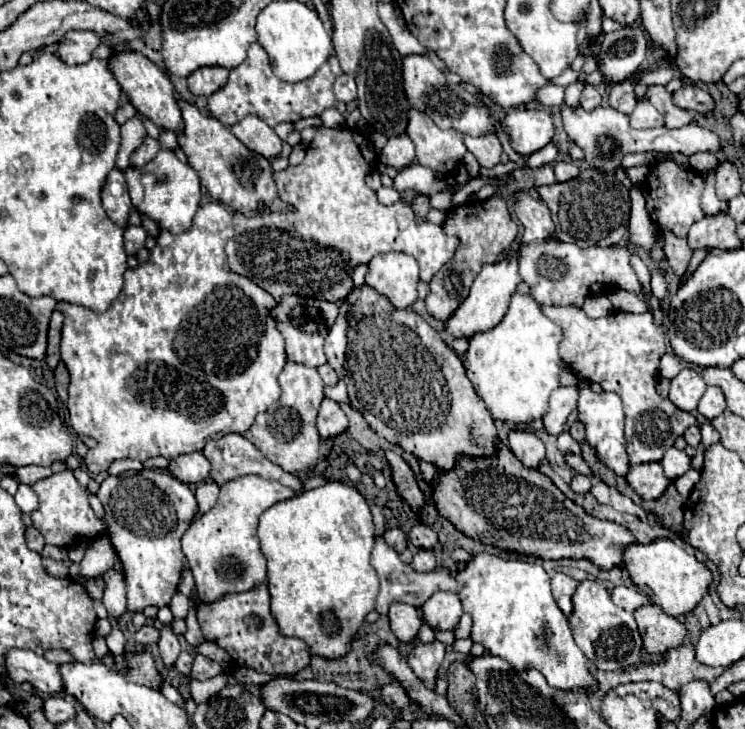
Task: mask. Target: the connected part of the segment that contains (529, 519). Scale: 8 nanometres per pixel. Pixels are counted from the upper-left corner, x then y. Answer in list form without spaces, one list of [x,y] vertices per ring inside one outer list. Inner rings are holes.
[[[504,446],[498,448],[496,458],[462,456],[450,472],[438,476],[434,500],[438,512],[462,534],[484,544],[488,542],[544,560],[586,558],[602,570],[612,570],[622,564],[624,550],[636,542],[628,528],[584,512],[584,508],[568,500],[550,478],[524,468]]]

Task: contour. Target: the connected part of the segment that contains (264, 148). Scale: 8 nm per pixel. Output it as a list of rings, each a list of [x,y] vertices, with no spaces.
[[[246,116],[238,124],[232,126],[232,134],[248,146],[248,150],[272,160],[282,150],[282,140],[276,136],[276,132],[258,116]]]

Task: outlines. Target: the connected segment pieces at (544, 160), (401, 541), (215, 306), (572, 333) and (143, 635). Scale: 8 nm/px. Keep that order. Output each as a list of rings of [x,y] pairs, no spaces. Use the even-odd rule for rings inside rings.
[[[550,142],[548,146],[544,146],[542,150],[534,152],[530,158],[528,158],[528,166],[530,168],[538,168],[538,166],[544,166],[544,164],[552,164],[556,158],[558,158],[558,146],[554,142]]]
[[[390,528],[384,532],[384,542],[396,552],[402,552],[406,548],[406,534],[400,528]]]
[[[208,202],[198,208],[198,212],[192,220],[192,226],[184,234],[172,234],[170,230],[160,230],[160,234],[156,238],[156,246],[154,246],[154,250],[150,250],[148,262],[126,270],[124,290],[120,292],[120,296],[112,302],[112,306],[106,312],[96,314],[94,310],[78,306],[78,304],[66,304],[66,302],[58,304],[58,310],[64,314],[60,354],[62,354],[62,360],[68,368],[68,372],[70,372],[70,388],[68,388],[70,426],[78,434],[86,434],[98,442],[98,446],[88,450],[88,454],[84,456],[84,464],[86,464],[88,472],[92,472],[94,476],[108,470],[108,466],[120,458],[148,460],[148,458],[162,456],[162,458],[170,460],[170,458],[178,458],[180,454],[186,454],[186,452],[200,452],[210,440],[222,438],[224,434],[230,434],[230,432],[244,434],[252,426],[258,410],[264,410],[264,406],[270,406],[272,404],[270,400],[280,398],[278,374],[282,372],[282,368],[286,364],[286,350],[284,350],[284,338],[276,330],[276,322],[272,322],[272,308],[276,306],[276,300],[266,290],[256,286],[252,280],[224,270],[224,262],[226,262],[224,246],[232,236],[234,236],[232,212],[226,206],[222,206],[220,202]]]
[[[542,306],[542,310],[564,332],[564,340],[560,342],[560,356],[566,366],[578,378],[586,382],[598,382],[602,390],[616,392],[622,398],[626,412],[624,434],[630,464],[660,462],[664,450],[674,446],[676,438],[682,436],[686,428],[698,424],[690,412],[682,412],[656,390],[658,362],[666,352],[666,332],[652,322],[650,312],[612,312],[604,318],[590,320],[578,306]]]
[[[146,624],[142,630],[136,632],[136,640],[140,644],[154,644],[154,642],[160,640],[160,632],[152,624]]]

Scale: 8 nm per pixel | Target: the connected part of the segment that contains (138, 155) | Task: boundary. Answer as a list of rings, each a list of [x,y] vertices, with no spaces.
[[[148,136],[148,138],[142,142],[142,146],[132,154],[132,158],[130,158],[132,166],[146,166],[146,164],[156,156],[158,150],[160,150],[158,140],[154,140],[154,138]]]

